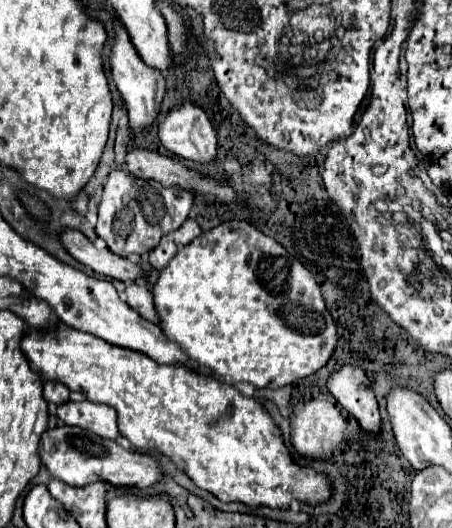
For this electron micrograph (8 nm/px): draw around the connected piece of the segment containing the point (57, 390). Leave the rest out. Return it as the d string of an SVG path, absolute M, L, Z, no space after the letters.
M48 379L44 383L44 397L50 401L50 403L66 403L68 401L68 387L64 383L54 383L54 379Z

